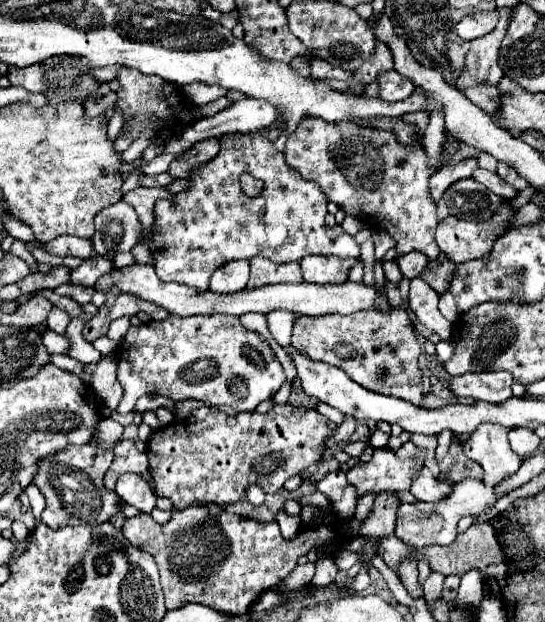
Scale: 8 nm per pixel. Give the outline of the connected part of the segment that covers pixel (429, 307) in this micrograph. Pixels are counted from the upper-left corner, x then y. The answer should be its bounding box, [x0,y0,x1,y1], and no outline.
[409,277,452,340]

